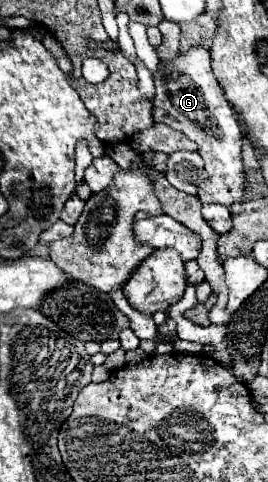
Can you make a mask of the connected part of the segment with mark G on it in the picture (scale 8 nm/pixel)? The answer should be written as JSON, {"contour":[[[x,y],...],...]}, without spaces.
{"contour":[[[192,46],[186,54],[178,52],[172,62],[160,62],[158,70],[154,72],[154,84],[154,122],[162,122],[176,130],[188,132],[190,140],[198,144],[198,152],[204,158],[206,178],[198,186],[200,202],[222,204],[226,208],[230,208],[234,202],[244,202],[244,190],[248,182],[240,154],[242,134],[236,122],[236,112],[224,98],[224,92],[210,68],[210,52],[204,46]]]}

